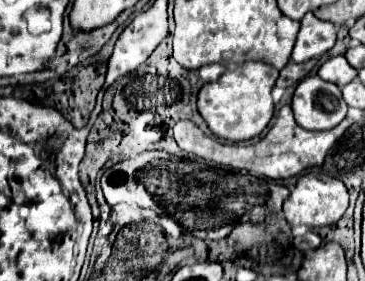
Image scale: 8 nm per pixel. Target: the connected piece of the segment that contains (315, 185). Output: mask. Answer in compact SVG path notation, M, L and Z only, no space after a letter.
M309 172L297 182L295 190L285 200L283 212L285 212L285 218L287 218L287 222L291 226L305 224L309 228L319 228L319 226L335 224L345 214L347 206L349 206L349 192L347 192L347 188L345 188L345 184L341 180L325 176L325 174Z

